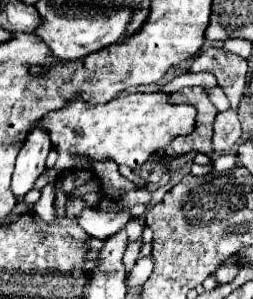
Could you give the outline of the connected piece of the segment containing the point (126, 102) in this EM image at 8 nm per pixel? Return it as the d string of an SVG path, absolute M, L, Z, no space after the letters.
M125 94L107 104L97 104L87 108L81 100L71 102L67 108L49 112L37 126L45 128L51 138L51 146L57 152L55 170L73 170L75 156L85 156L87 160L113 160L115 164L125 164L133 170L141 168L151 154L165 150L173 138L191 134L195 130L195 106L187 104L167 104L169 94Z

